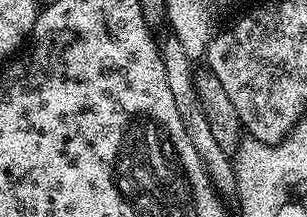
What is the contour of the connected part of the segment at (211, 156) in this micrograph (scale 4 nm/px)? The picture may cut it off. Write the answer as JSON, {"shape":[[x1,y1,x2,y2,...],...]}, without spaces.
{"shape":[[168,34,163,38,160,37,159,47,163,58,163,70,167,74,167,86,171,89,171,95,175,97,179,118,183,118,183,130,187,130,187,134,191,138,191,146,195,146,195,150,199,150,201,160,204,162,218,193,232,193,237,186,233,160,230,153,219,150,219,145,211,135,211,125,207,122,207,113,203,110,203,101,199,98,199,90,197,89,195,61,187,54,187,50,183,48,183,42,179,40,177,35]]}

